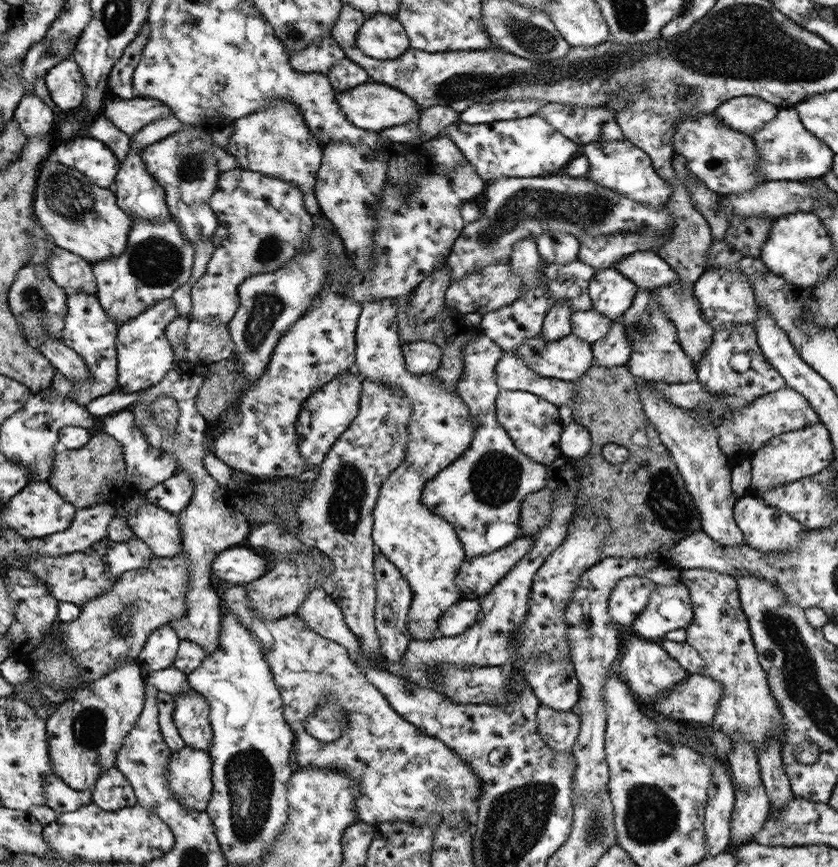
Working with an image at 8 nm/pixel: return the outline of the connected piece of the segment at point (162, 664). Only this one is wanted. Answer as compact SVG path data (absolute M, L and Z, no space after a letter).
M169 623L159 626L148 638L136 660L146 670L164 670L177 660L181 637Z

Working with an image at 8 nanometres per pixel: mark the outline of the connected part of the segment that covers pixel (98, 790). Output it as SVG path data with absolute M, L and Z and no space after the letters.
M116 765L106 769L97 785L90 790L91 803L107 812L118 811L122 808L136 806L138 799L130 782Z

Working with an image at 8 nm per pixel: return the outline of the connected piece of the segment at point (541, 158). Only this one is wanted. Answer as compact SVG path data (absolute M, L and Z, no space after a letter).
M538 115L516 120L499 120L490 124L468 124L458 120L442 129L438 136L448 136L462 151L467 162L473 165L478 176L487 182L503 176L530 178L560 174L565 166L581 152L580 144L566 138Z

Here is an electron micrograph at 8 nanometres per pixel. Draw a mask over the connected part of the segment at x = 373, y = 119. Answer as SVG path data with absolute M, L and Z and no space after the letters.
M369 81L344 92L336 92L336 94L338 105L345 111L345 116L358 128L378 133L386 128L416 122L418 118L419 106L414 103L414 100L387 84Z

